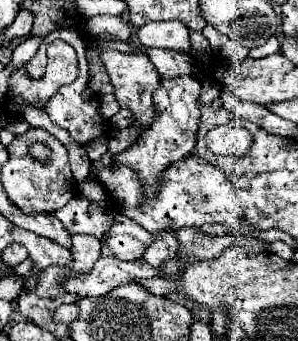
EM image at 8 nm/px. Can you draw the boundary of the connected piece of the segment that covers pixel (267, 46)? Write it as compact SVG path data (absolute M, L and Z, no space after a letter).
M271 36L263 46L251 48L249 50L249 56L251 58L265 58L265 56L271 56L271 54L277 54L277 52L279 52L279 38L277 36Z

